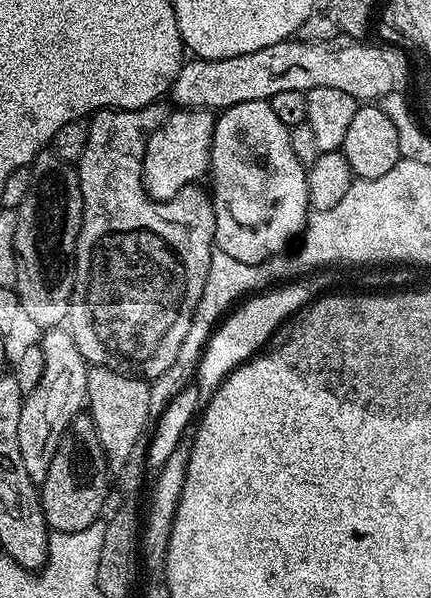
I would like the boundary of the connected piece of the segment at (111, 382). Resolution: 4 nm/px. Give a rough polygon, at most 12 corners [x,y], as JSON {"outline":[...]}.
{"outline":[[106,365],[87,370],[87,405],[118,471],[148,432],[151,386]]}

